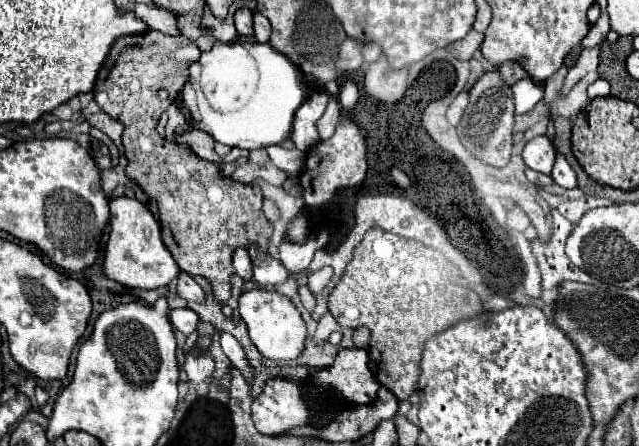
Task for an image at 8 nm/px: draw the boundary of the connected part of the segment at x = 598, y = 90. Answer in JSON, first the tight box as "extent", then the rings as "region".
{"extent":[587,78,609,98],"region":[[[597,78],[589,88],[587,88],[589,98],[597,98],[597,96],[609,96],[609,82],[603,78]]]}

